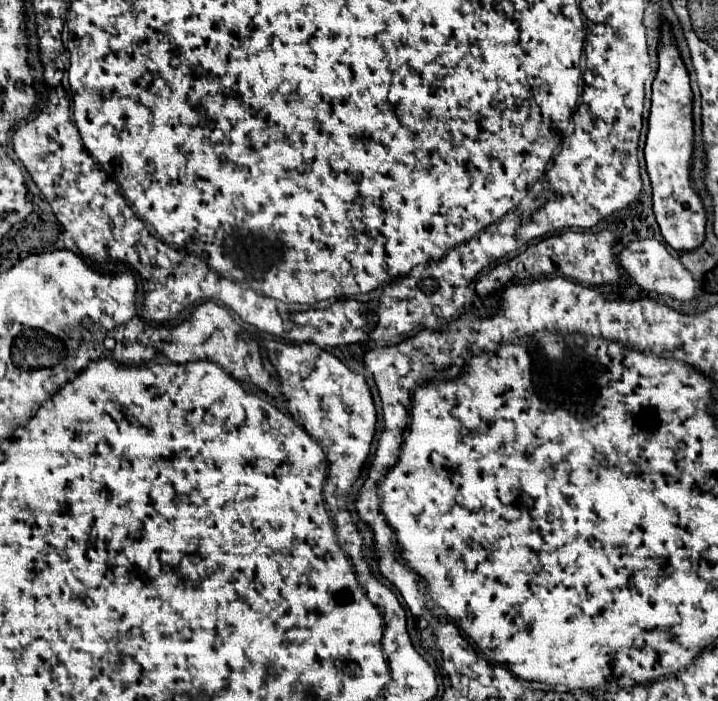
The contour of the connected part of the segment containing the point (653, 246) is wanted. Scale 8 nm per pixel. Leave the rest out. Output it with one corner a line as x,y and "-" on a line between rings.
640,240
640,242
630,242
624,252
620,254
620,264
622,268
636,280
638,286
642,286
648,292
658,292
658,294
666,294
670,298
688,302
692,298
696,298
696,282
692,278
692,274
666,250
664,244
660,244
658,240

